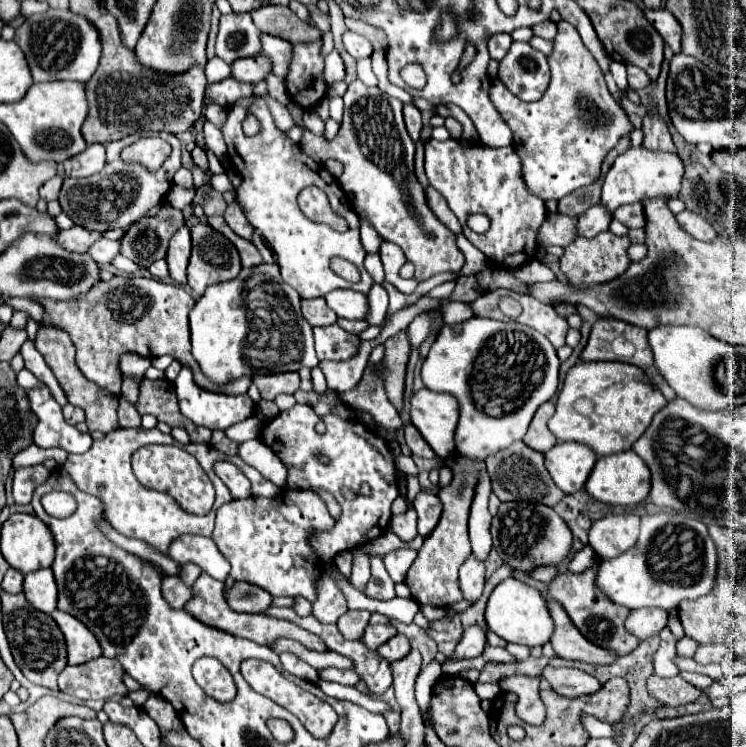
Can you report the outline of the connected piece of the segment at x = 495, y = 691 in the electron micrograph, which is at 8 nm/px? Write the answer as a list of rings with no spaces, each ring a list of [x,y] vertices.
[[[479,683],[474,684],[474,689],[481,700],[494,700],[501,690],[499,685],[496,683]]]

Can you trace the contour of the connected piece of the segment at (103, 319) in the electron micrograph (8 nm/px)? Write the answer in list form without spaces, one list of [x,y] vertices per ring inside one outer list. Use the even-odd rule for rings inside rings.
[[[116,276],[110,282],[98,282],[80,302],[62,304],[56,300],[40,300],[48,310],[42,324],[54,324],[66,328],[76,346],[76,364],[86,370],[88,378],[110,394],[120,394],[122,376],[118,372],[118,352],[138,352],[146,358],[170,354],[188,366],[194,374],[194,382],[202,390],[220,394],[242,394],[248,390],[250,380],[234,380],[230,384],[214,384],[202,376],[198,362],[190,354],[190,328],[188,314],[194,308],[194,298],[174,284],[164,284],[154,278],[142,276]],[[140,316],[140,320],[138,320]]]

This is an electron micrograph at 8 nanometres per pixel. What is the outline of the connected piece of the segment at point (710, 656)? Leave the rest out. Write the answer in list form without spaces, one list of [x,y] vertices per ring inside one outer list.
[[[710,644],[710,646],[698,646],[694,660],[698,664],[712,664],[712,662],[720,662],[726,654],[730,654],[730,648],[726,648],[726,644]]]

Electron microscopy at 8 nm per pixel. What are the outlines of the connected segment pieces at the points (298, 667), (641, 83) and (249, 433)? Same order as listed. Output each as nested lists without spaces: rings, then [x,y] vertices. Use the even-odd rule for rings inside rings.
[[[292,652],[280,654],[280,662],[282,662],[282,666],[284,666],[286,672],[290,672],[290,674],[302,678],[302,680],[310,680],[310,682],[318,680],[318,672],[310,664],[306,664],[302,658],[298,658],[296,654],[292,654]]]
[[[628,66],[628,86],[630,88],[644,88],[644,86],[648,86],[650,84],[650,76],[644,72],[644,70],[640,70],[638,66]]]
[[[252,416],[244,422],[232,425],[225,430],[225,434],[231,440],[242,443],[257,438],[260,434],[261,425],[260,420],[256,416]]]

